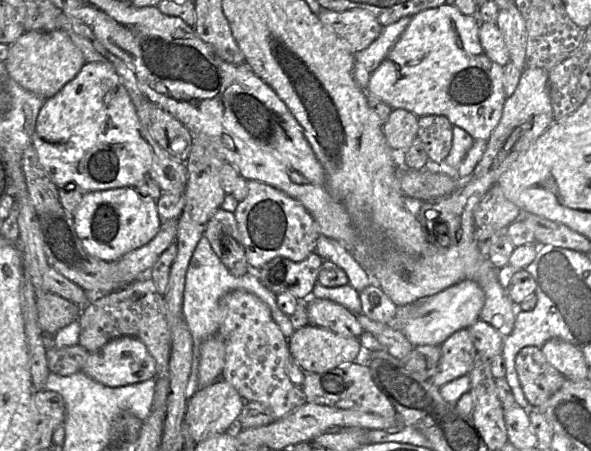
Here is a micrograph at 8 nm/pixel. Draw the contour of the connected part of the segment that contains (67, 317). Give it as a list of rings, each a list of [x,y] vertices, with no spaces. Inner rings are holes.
[[[45,292],[37,301],[38,322],[46,335],[54,335],[59,329],[79,319],[82,308],[55,293]]]

